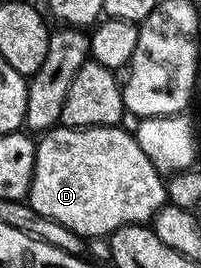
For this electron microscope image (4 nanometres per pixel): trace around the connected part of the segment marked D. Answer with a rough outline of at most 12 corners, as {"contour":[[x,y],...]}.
{"contour":[[119,126],[46,131],[30,209],[102,239],[150,223],[164,175]]}

